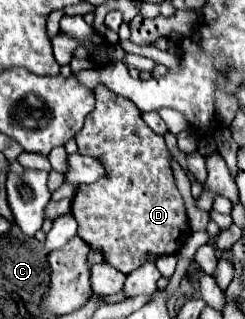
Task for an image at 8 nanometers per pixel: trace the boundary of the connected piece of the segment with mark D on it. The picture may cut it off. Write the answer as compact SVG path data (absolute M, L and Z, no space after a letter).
M103 85L95 87L95 101L97 101L95 109L85 117L85 125L77 133L75 141L79 153L97 157L105 165L105 175L91 185L79 187L77 195L73 197L71 213L79 225L77 235L83 241L87 241L91 249L101 251L109 265L113 265L115 269L127 275L139 269L147 261L147 255L161 257L161 255L179 253L191 229L187 223L183 197L175 187L175 179L171 171L171 155L165 145L165 139L147 127L147 123L141 119L141 111L129 99L117 97L107 87Z

